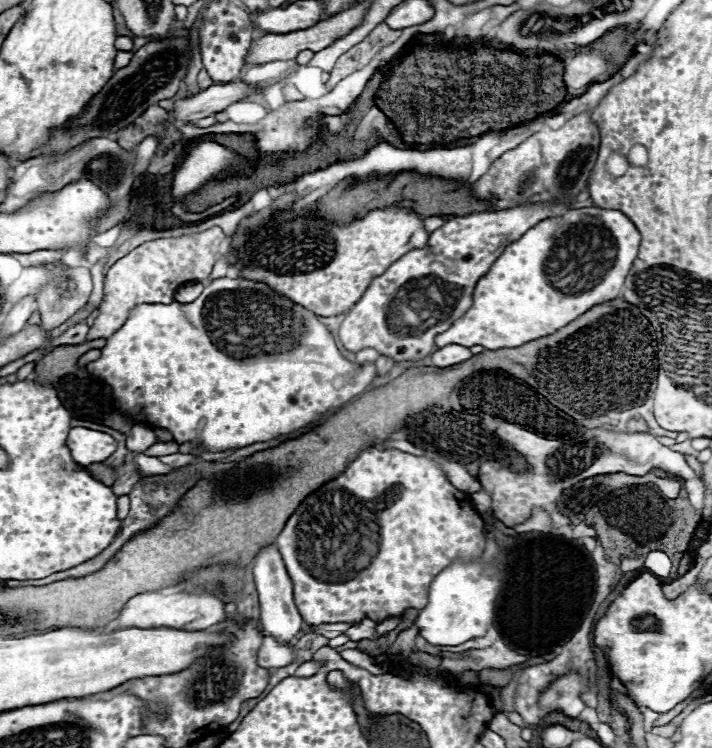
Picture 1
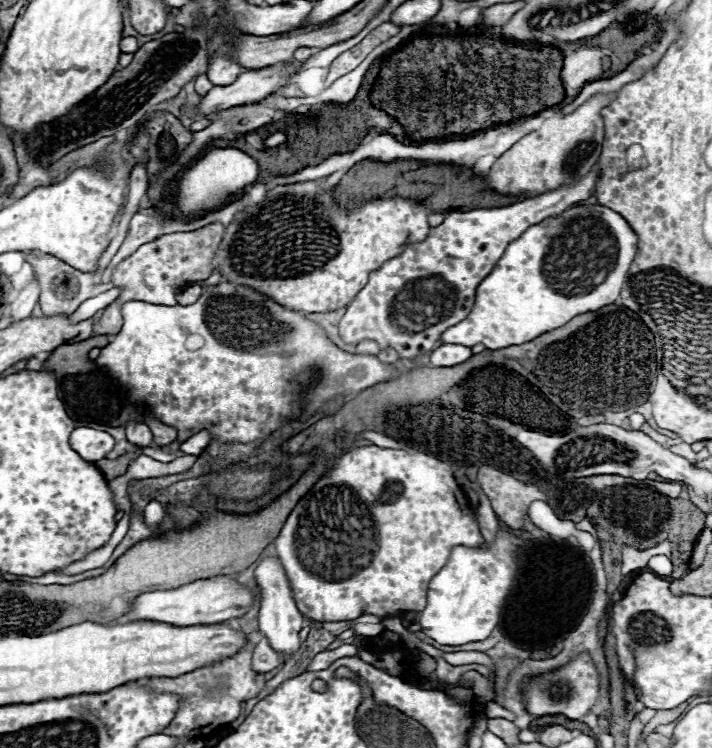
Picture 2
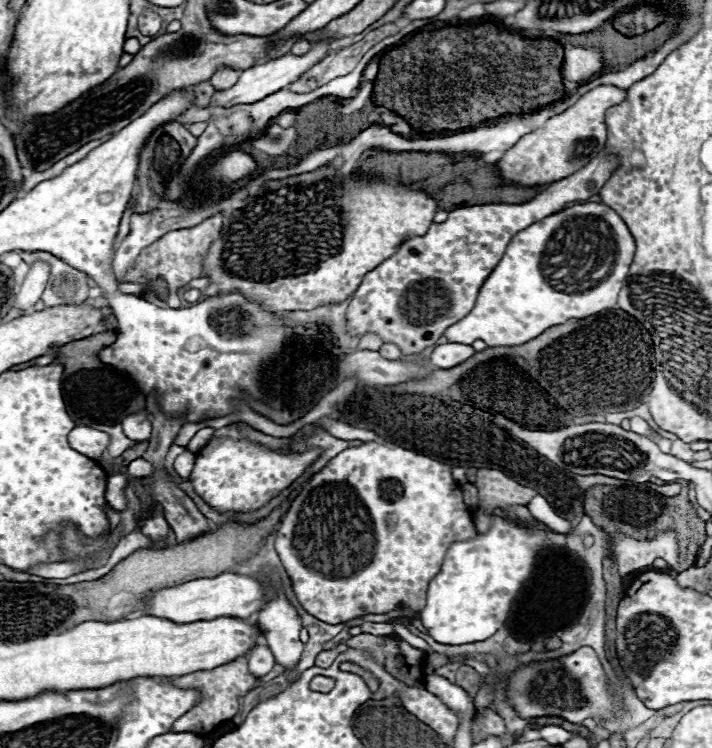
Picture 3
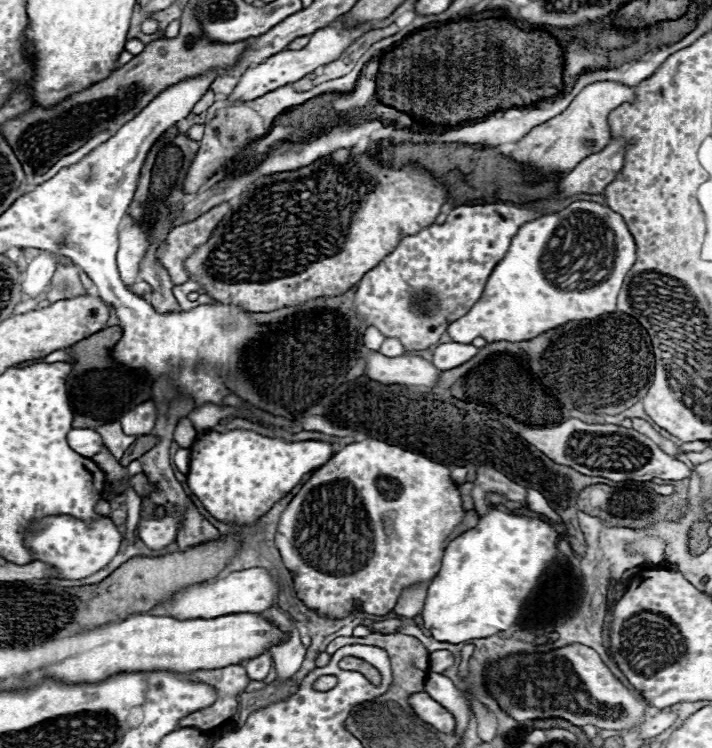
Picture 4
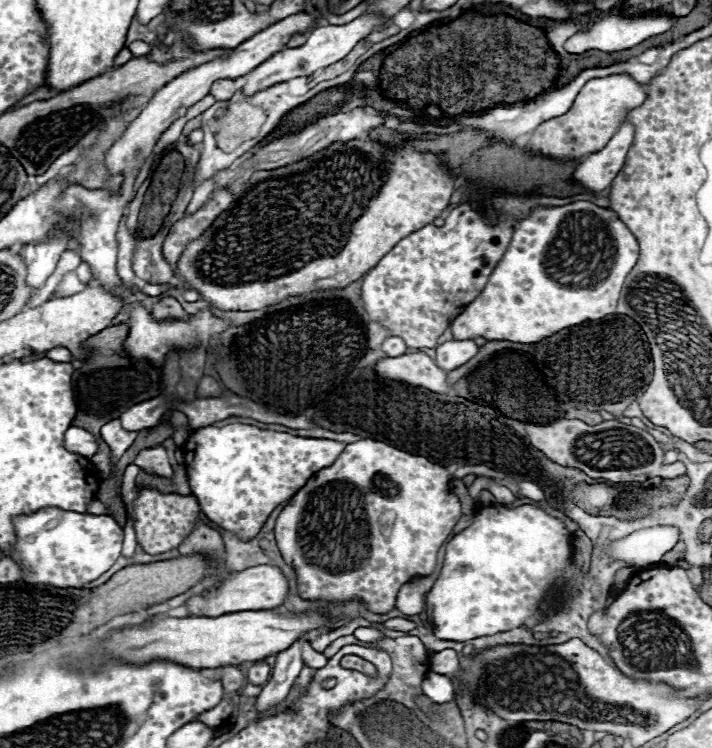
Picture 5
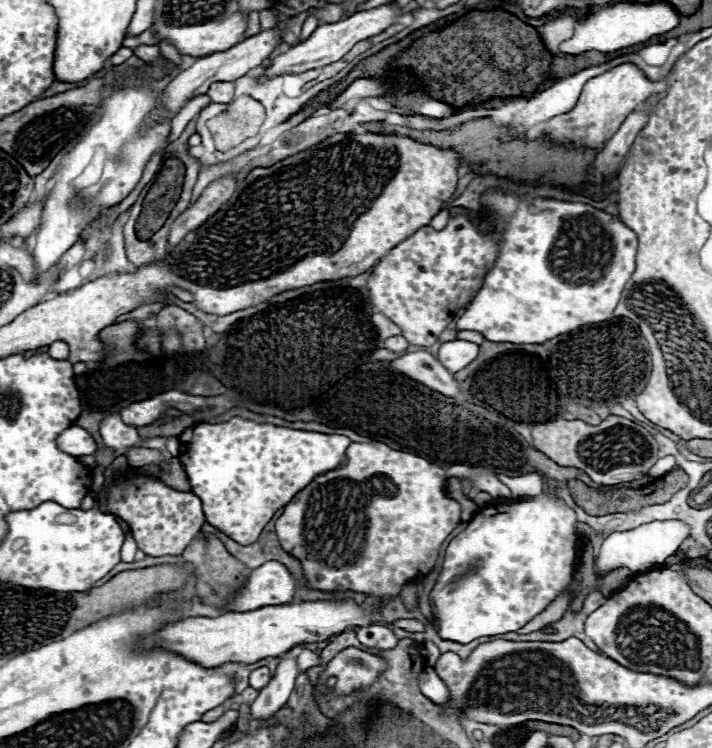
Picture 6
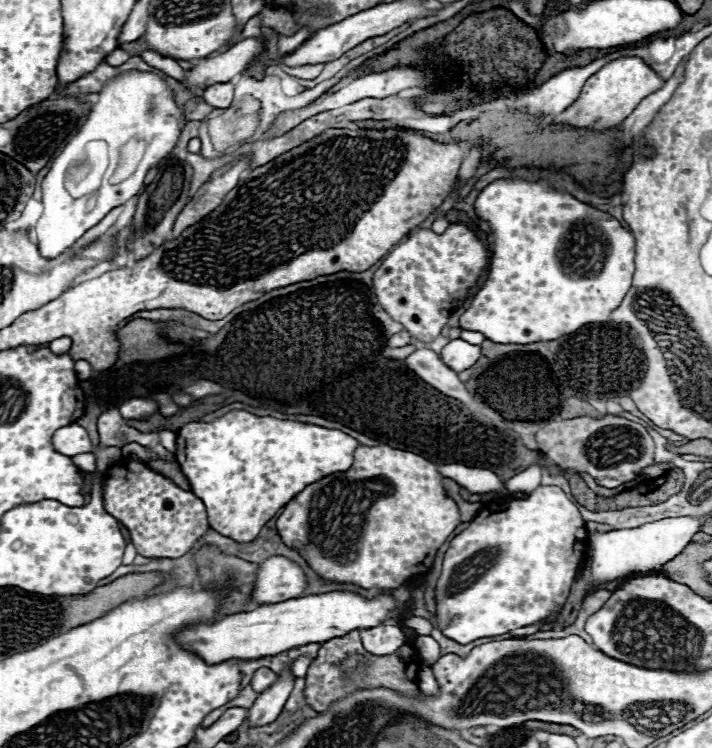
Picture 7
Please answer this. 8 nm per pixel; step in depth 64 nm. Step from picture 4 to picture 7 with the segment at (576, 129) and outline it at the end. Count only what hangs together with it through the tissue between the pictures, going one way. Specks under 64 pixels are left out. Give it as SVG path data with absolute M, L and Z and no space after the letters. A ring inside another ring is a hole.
M624 56L624 58L612 60L604 68L600 68L594 76L590 76L586 80L576 102L570 108L566 108L562 114L554 116L554 124L576 126L576 128L592 128L592 130L614 128L626 116L632 114L632 110L636 108L636 104L640 104L640 100L644 100L644 96L650 96L662 84L664 84L664 80L658 76L658 72L654 72L638 56Z

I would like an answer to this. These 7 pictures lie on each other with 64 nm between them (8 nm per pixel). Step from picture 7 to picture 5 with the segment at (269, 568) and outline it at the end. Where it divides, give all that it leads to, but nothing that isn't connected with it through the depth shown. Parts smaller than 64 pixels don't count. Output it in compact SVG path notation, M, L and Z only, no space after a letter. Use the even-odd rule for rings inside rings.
M262 564L254 568L246 568L242 572L234 572L226 578L216 590L208 592L206 596L192 596L186 606L190 612L204 614L204 616L222 616L224 612L244 612L244 608L276 608L284 604L288 596L288 580L278 566Z

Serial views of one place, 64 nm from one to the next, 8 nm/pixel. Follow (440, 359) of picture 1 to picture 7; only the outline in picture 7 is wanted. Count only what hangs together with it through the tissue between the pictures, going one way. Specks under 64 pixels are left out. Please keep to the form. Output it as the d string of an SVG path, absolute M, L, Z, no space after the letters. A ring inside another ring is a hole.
M456 338L456 340L450 340L444 346L440 358L450 368L456 368L456 372L464 372L464 370L472 368L478 362L478 358L480 358L480 346L474 346L474 344L468 344L468 342Z

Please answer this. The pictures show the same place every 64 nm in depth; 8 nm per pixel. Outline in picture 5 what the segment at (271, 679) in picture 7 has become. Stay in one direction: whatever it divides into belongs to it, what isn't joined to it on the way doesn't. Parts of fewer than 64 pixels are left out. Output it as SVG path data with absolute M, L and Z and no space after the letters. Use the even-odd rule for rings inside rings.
M256 662L248 670L248 682L254 686L264 686L268 682L268 676L270 676L270 666L266 662Z

